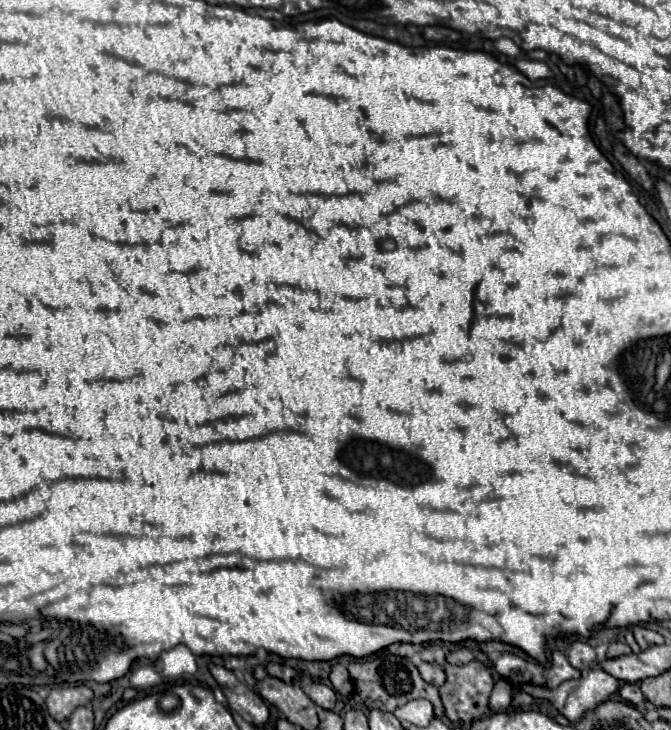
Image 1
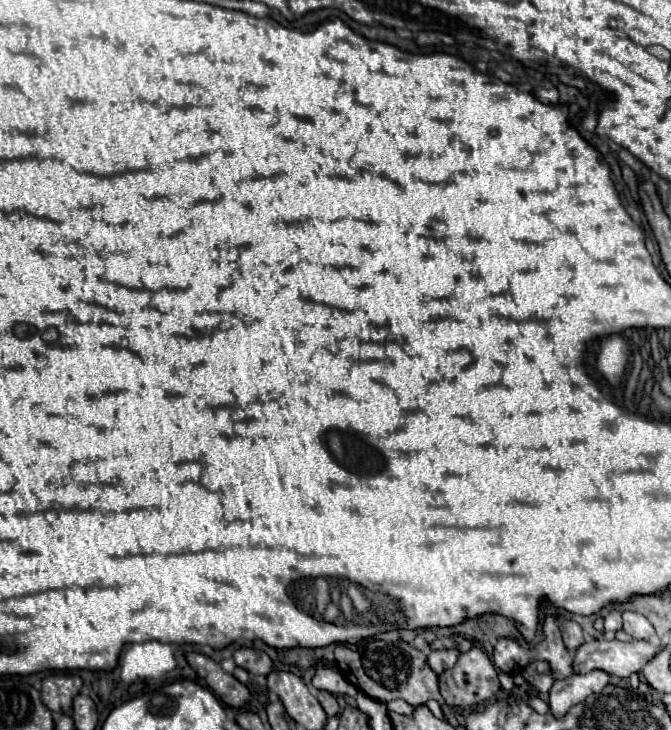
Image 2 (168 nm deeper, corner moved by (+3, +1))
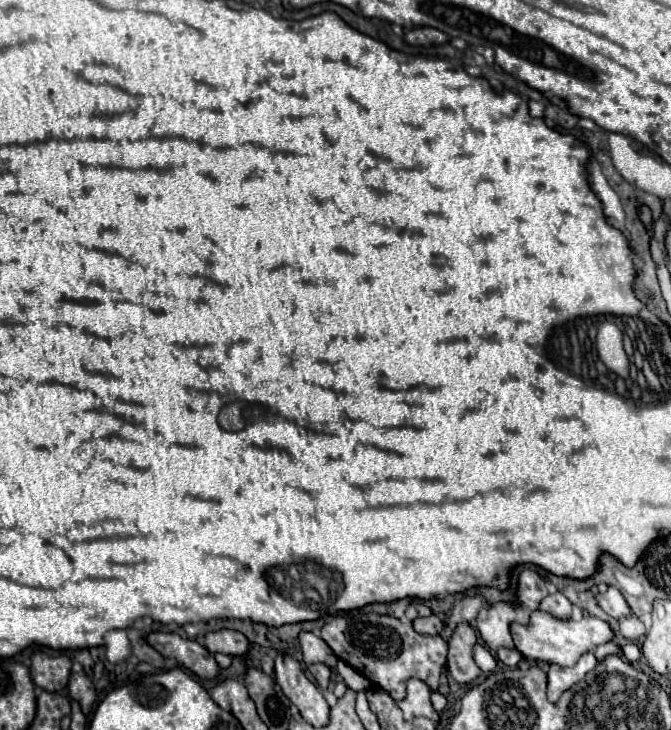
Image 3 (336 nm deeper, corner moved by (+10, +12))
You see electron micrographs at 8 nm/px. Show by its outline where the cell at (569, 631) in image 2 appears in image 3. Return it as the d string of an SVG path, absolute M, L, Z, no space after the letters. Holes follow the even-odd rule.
M554 592L554 594L548 594L540 602L540 610L550 612L552 616L558 616L558 618L570 618L572 604L570 604L570 600L562 592Z

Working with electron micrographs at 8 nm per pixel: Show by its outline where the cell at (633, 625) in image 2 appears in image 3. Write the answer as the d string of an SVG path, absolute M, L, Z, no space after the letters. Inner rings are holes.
M608 588L604 594L598 594L596 600L598 600L598 606L612 618L624 618L630 614L630 608L618 588Z

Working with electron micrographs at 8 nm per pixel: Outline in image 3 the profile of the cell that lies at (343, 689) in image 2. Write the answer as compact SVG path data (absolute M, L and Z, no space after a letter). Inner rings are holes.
M300 632L298 634L298 640L300 640L300 648L302 648L302 654L304 654L304 662L306 664L324 662L330 668L336 666L338 658L334 656L332 648L320 636L316 636L314 632Z

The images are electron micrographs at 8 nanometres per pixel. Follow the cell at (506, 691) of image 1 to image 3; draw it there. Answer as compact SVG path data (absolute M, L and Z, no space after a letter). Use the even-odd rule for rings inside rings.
M534 610L526 626L512 622L510 634L512 634L514 646L522 652L524 658L536 660L536 662L548 662L548 664L556 662L562 666L574 666L584 652L592 652L598 644L612 640L612 630L608 622L596 616L582 616L580 620L574 620L574 618L558 620L556 616L542 610Z

